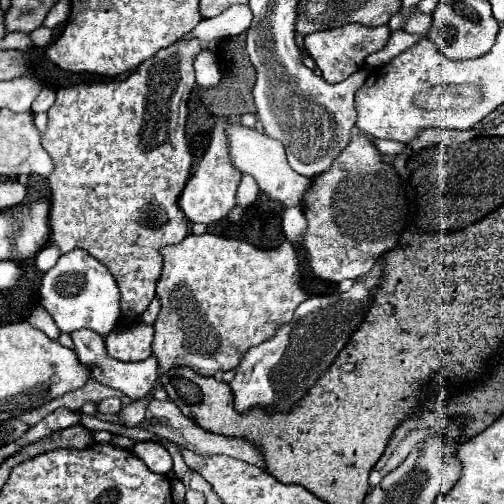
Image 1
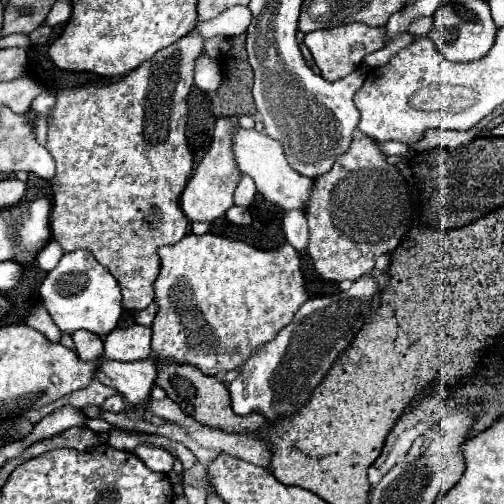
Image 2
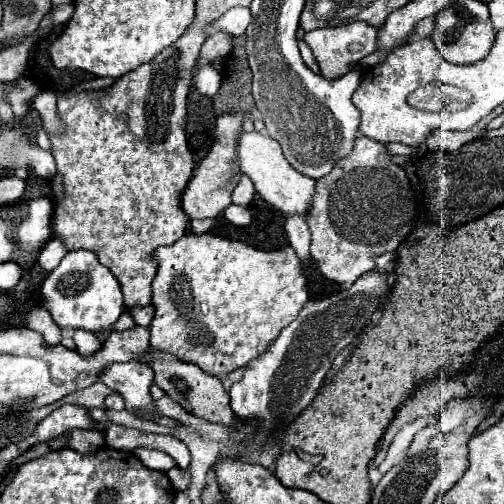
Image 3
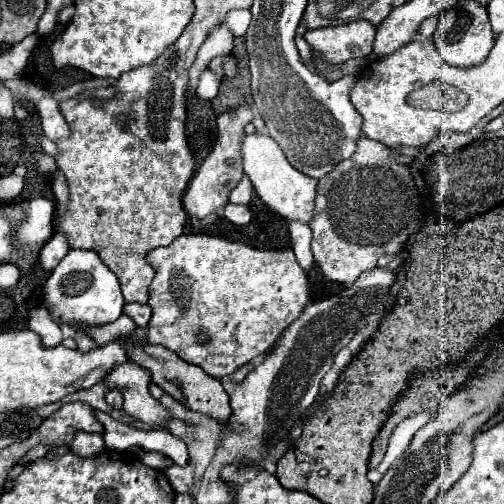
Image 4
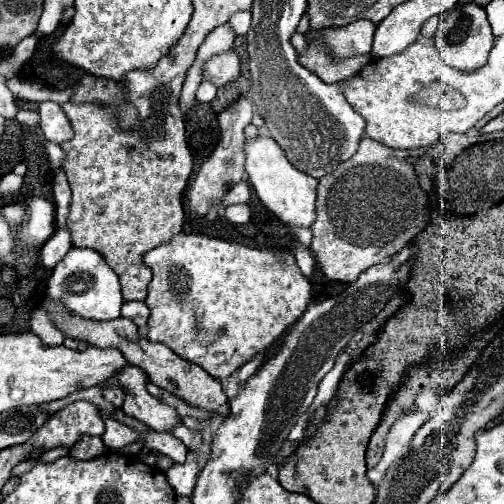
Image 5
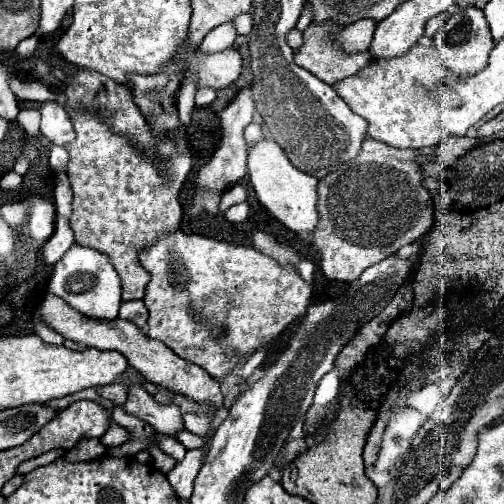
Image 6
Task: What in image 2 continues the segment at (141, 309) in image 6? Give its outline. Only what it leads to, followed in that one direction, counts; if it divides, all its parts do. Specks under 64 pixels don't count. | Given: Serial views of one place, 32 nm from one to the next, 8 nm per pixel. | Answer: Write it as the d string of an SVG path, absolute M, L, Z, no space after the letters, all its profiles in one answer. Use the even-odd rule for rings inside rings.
M152 302L144 312L136 312L134 322L142 324L142 326L150 326L152 320L154 320L154 316L156 316L156 312L158 312L158 306L156 306L156 302Z

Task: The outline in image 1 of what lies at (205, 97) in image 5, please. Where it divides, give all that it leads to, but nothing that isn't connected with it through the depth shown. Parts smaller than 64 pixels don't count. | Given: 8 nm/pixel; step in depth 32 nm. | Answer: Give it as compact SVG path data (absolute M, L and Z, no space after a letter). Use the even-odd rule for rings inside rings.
M206 46L194 58L194 70L196 70L196 82L200 86L212 88L220 82L220 66L216 62L216 56Z

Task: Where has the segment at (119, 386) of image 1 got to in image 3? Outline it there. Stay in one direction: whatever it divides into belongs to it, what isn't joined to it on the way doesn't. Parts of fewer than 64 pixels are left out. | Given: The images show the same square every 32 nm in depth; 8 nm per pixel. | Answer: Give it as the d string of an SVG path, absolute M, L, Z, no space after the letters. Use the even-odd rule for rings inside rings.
M76 330L74 342L76 342L76 350L80 356L92 356L102 348L102 342L96 338L96 334L88 330ZM112 362L98 378L108 388L122 394L126 402L126 410L138 414L140 418L150 420L156 412L152 412L150 386L154 382L154 370L144 362Z

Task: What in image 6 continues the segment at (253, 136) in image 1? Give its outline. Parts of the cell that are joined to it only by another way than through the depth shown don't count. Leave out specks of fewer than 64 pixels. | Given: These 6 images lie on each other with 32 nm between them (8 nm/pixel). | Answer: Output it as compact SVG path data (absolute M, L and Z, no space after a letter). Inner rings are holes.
M264 138L252 146L248 146L248 176L250 184L254 186L258 200L290 230L302 234L302 232L314 232L316 228L316 202L318 202L318 180L314 176L308 176L294 168L290 160L286 158L284 150L272 140Z

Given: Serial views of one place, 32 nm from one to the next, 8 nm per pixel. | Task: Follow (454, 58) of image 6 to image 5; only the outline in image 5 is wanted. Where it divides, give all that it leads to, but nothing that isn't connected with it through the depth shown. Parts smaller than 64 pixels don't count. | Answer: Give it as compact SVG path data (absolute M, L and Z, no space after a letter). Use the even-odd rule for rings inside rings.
M474 2L458 4L440 22L434 42L436 42L436 48L442 56L442 60L456 70L476 70L476 68L484 66L488 60L488 54L494 46L494 36L492 36L488 18L486 18L486 10Z

